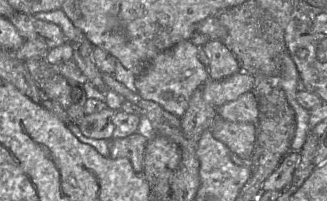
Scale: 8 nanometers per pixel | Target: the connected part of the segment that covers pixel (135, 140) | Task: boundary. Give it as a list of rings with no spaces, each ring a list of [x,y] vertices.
[[[147,124],[139,128],[137,132],[125,138],[113,139],[109,148],[109,158],[129,159],[134,171],[142,174],[144,152],[150,138],[147,133]]]

